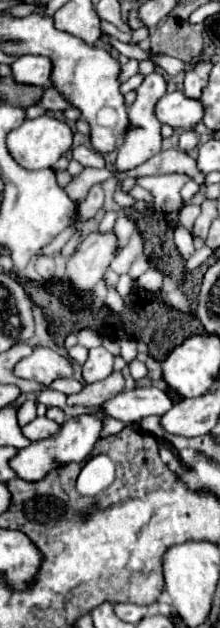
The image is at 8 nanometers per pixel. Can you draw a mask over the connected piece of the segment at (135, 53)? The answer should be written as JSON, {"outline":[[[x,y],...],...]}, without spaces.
{"outline":[[[105,35],[105,41],[111,43],[115,49],[119,49],[119,53],[121,53],[121,55],[127,55],[129,59],[137,59],[137,61],[149,59],[149,55],[147,55],[145,51],[141,51],[137,45],[125,45],[125,43],[121,43],[119,39],[115,39],[115,37],[111,37],[111,35]]]}

